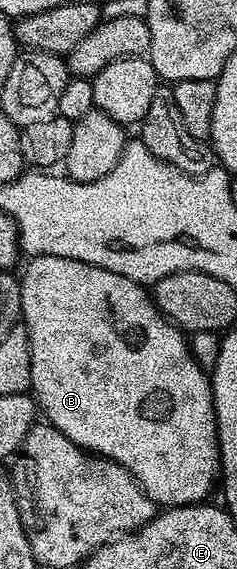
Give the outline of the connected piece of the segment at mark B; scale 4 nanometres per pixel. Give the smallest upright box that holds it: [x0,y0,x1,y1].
[19,256,220,509]

